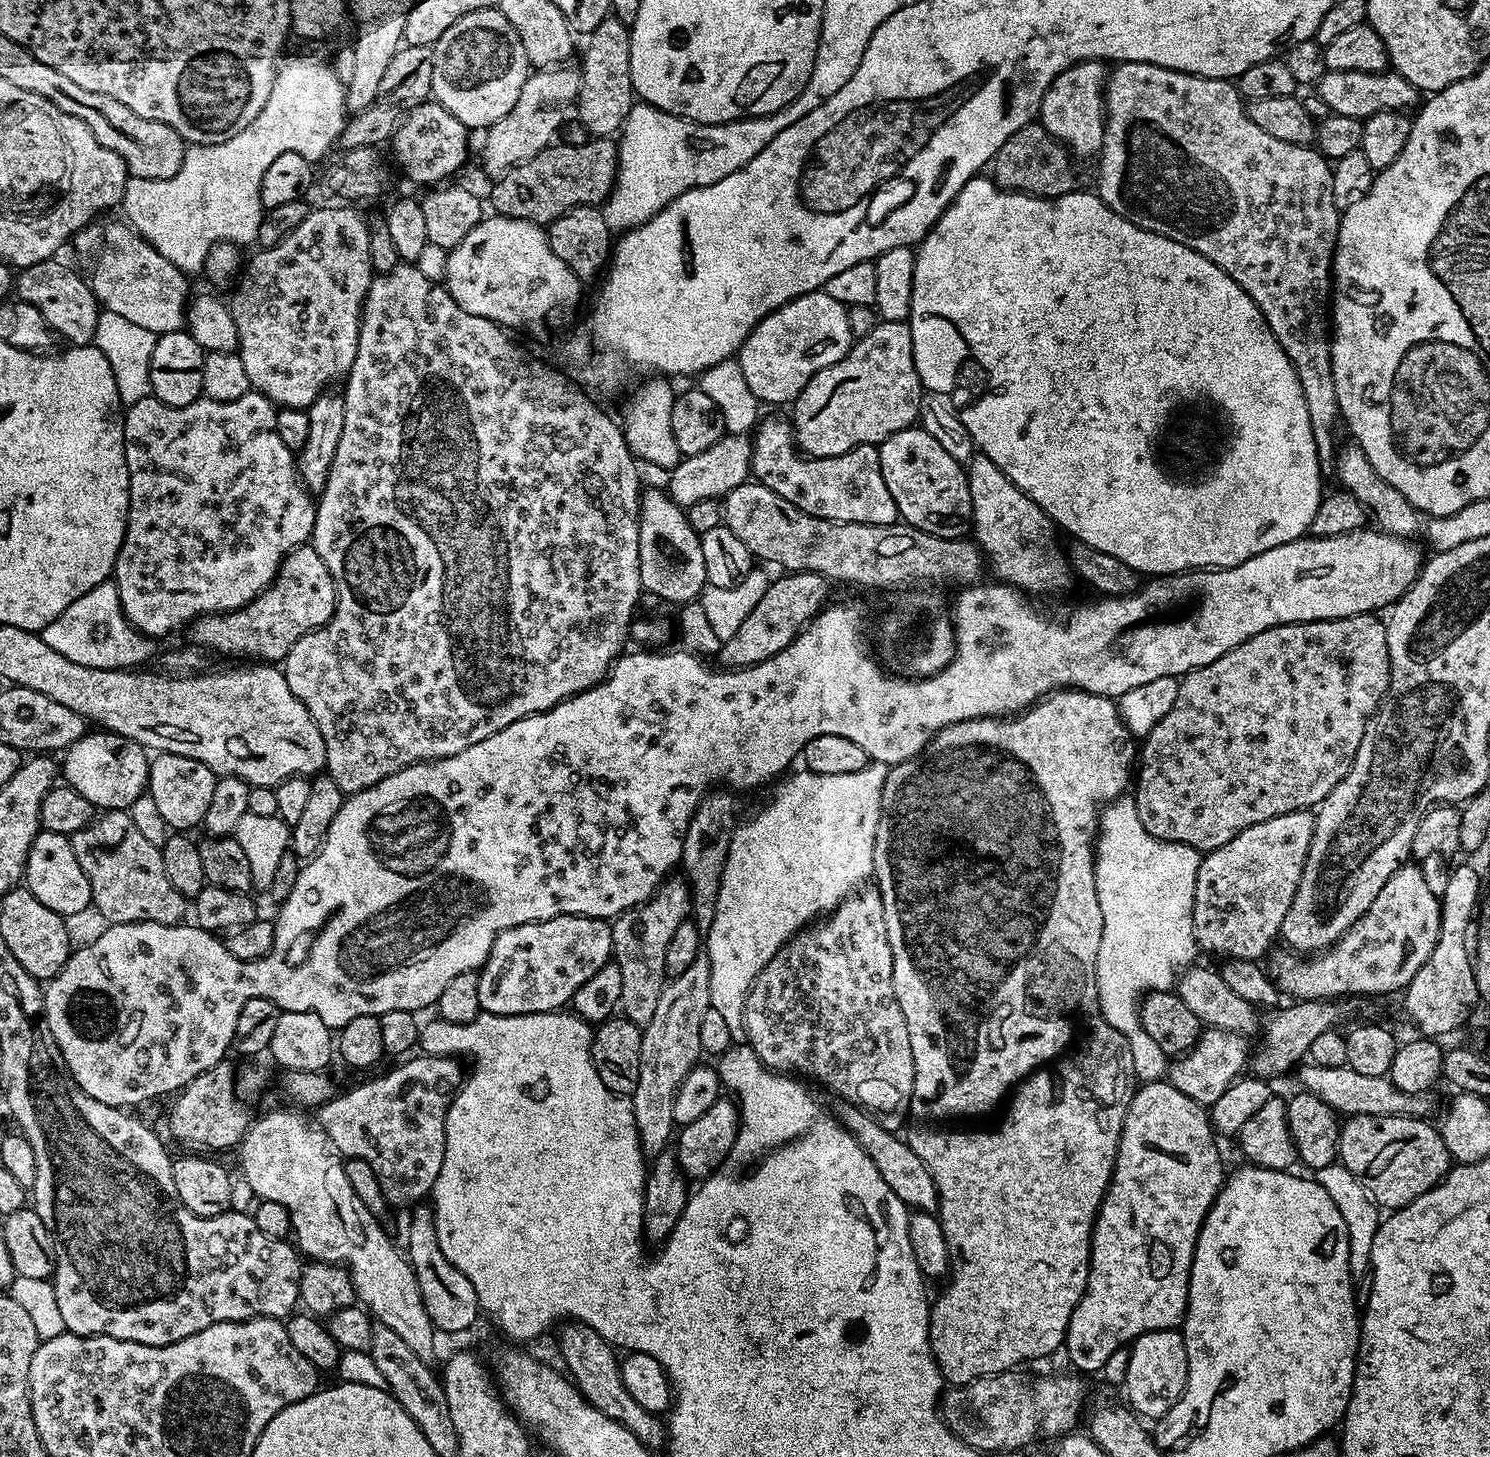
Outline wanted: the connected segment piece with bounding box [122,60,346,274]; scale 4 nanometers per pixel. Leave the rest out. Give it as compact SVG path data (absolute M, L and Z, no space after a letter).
M292 60L286 64L276 73L274 90L270 90L270 98L266 98L262 114L258 114L250 126L233 132L226 142L191 145L185 151L182 166L174 178L151 180L129 176L126 182L122 209L127 223L156 248L162 258L174 262L174 266L186 274L199 273L203 269L207 255L215 244L226 242L246 246L255 241L258 226L266 211L259 196L262 176L282 154L293 151L308 161L323 161L329 155L327 152L331 150L332 144L334 148L340 139L340 131L346 123L346 86L333 69L329 65L327 68L320 60Z

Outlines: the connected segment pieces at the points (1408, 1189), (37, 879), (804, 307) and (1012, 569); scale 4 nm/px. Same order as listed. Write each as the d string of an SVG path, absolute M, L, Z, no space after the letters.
M1349 1116L1340 1130L1339 1163L1368 1191L1381 1209L1405 1208L1440 1183L1454 1161L1435 1123L1415 1116Z
M39 831L28 851L28 861L24 867L26 886L42 902L42 906L50 906L59 916L73 918L79 912L92 908L92 891L86 874L82 874L82 866L78 866L78 858L74 858L72 841L69 837L53 832Z
M823 290L807 292L790 302L786 302L778 310L769 312L758 326L744 338L740 347L738 361L741 366L742 376L749 384L750 390L760 402L768 404L784 404L795 401L802 389L808 385L808 379L816 373L817 368L829 368L834 362L842 359L854 343L850 322L848 321L849 309L844 305L834 302L830 294Z
M983 454L973 455L967 461L966 471L972 499L974 540L980 545L990 572L992 568L996 575L993 577L1029 597L1060 592L1074 584L1074 573L1068 565L1065 549L1056 545L1058 529L1049 516L1022 490L1014 487L1010 478Z

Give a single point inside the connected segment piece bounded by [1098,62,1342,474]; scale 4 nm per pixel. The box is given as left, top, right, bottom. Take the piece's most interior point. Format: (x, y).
(1180, 158)

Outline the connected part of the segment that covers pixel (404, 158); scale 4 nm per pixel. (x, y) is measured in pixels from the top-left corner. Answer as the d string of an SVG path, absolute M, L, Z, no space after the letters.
M417 102L407 109L408 120L404 119L397 125L396 133L393 136L390 148L393 148L394 154L398 160L399 166L403 172L416 184L428 184L424 186L436 186L447 176L452 176L468 160L468 136L470 129L450 110L446 110L441 104L435 102Z

